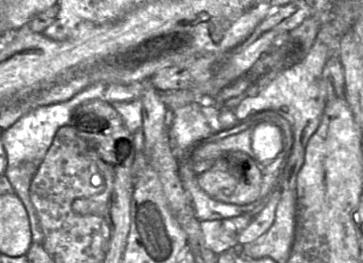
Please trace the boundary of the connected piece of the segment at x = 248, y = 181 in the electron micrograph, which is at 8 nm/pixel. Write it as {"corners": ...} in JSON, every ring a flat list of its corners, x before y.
{"corners":[[230,151,221,155,207,171,198,174,197,182,215,200,245,205,259,198,262,174,249,155]]}

